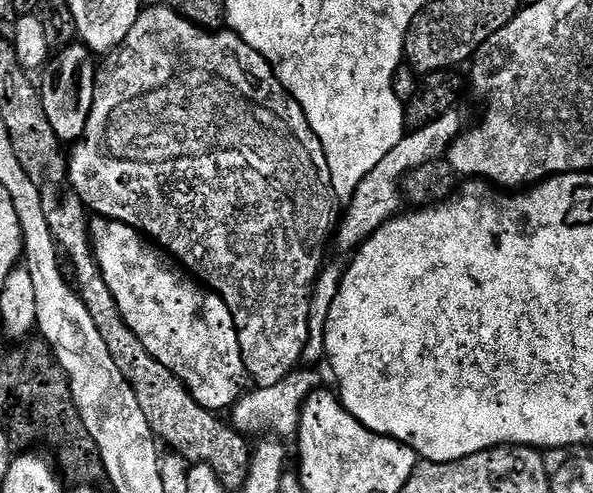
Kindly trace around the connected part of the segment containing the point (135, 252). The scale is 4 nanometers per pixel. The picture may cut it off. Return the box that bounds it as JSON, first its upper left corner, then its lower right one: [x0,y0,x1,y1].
[90,216,246,411]

